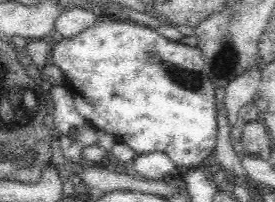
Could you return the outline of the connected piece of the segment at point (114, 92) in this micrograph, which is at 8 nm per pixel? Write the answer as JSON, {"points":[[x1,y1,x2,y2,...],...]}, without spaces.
{"points":[[101,16,96,20,90,28,84,32,73,36,72,38,64,38,58,44,53,46,53,50,49,55,53,62,51,64,61,68,65,75,65,84,71,95,73,95,73,103,75,103,75,111,79,112,83,118,87,119,92,126,105,130,109,134,113,134,119,142,128,144,136,154,145,154,150,152,164,152,174,162,176,167,181,166,197,166,201,164,212,152,215,151,215,142,217,142,217,109,215,107,215,87,209,80,204,69,204,58,202,52,196,45,187,41,173,42,160,36,156,30,152,28,136,25,131,20,118,20,116,18]]}

